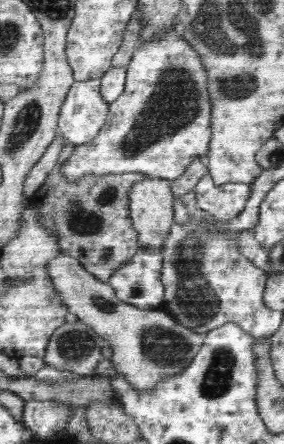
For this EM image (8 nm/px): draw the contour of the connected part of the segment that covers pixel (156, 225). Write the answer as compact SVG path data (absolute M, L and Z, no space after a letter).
M146 176L146 180L136 182L130 190L130 220L133 222L134 232L141 248L145 246L153 252L156 250L161 252L166 242L166 236L175 222L173 219L175 197L172 195L172 183L173 181L161 177Z

